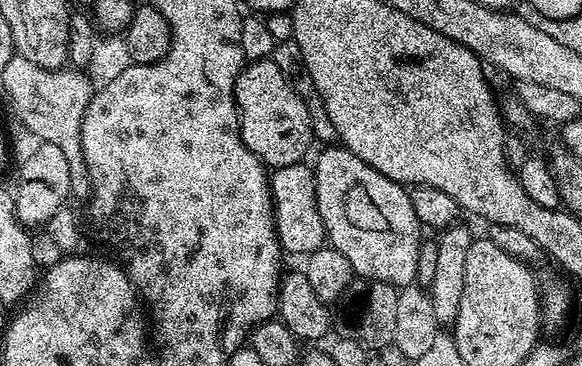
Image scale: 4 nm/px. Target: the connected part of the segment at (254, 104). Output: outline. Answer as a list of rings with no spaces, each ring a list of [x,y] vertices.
[[[272,58],[249,62],[237,77],[236,84],[232,87],[232,96],[236,99],[236,112],[240,118],[242,141],[246,149],[250,149],[250,153],[254,153],[264,162],[265,168],[275,169],[294,165],[305,158],[304,154],[312,147],[312,115],[308,112],[309,104],[302,97],[298,97],[290,81],[282,77],[282,69],[274,65]]]

